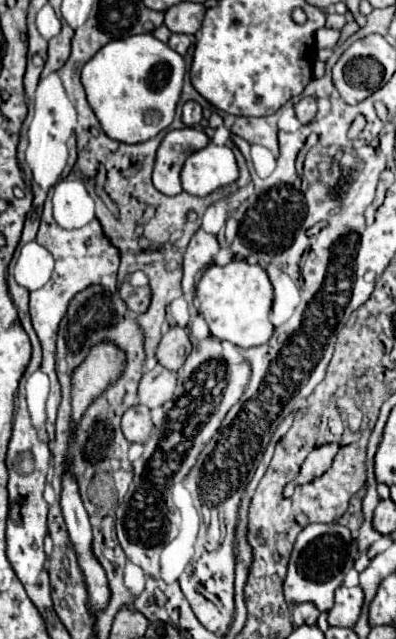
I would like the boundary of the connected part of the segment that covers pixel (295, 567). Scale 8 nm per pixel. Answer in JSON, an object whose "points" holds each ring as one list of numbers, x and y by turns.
{"points":[[314,523,308,525,296,539,294,551,288,563,288,575,284,581,284,599,290,605,314,603,316,609,330,611,334,605,334,591,342,585,344,575,350,571,354,563,354,541,350,531,340,523]]}

